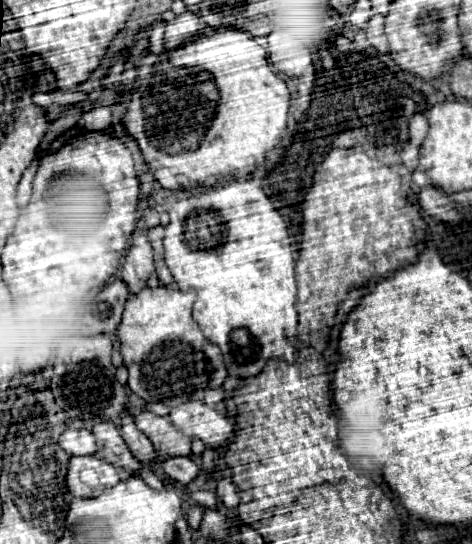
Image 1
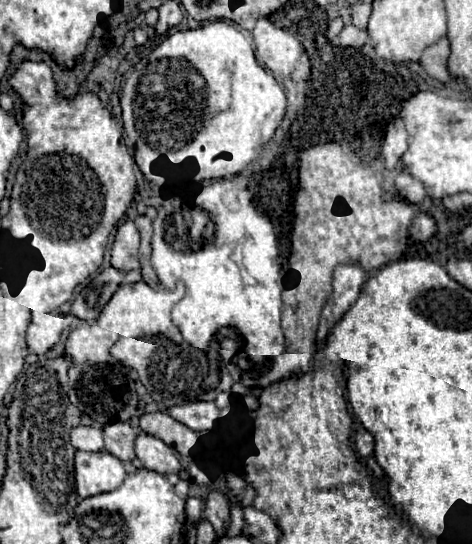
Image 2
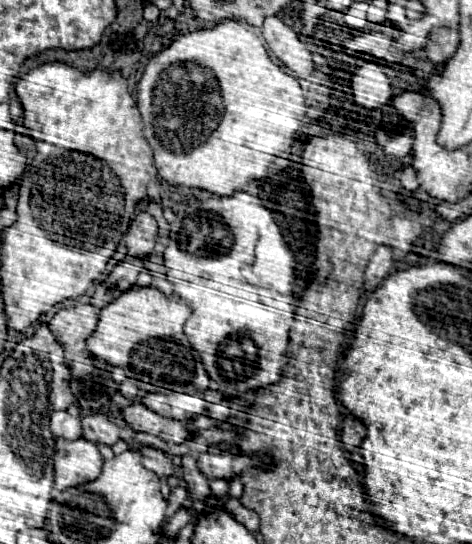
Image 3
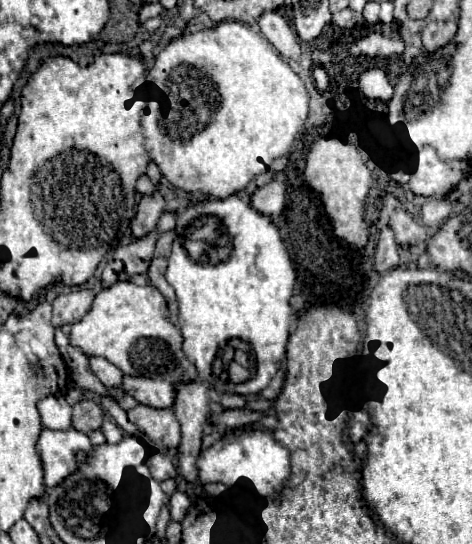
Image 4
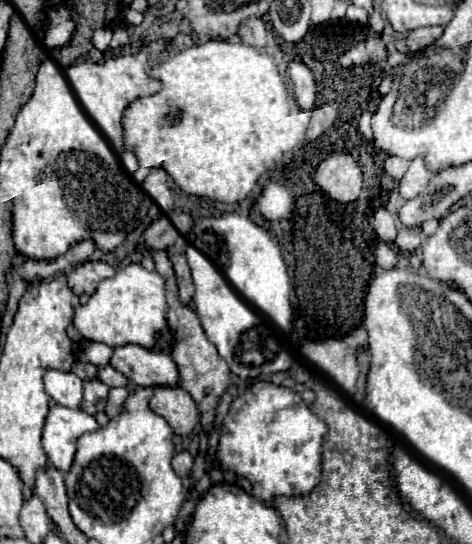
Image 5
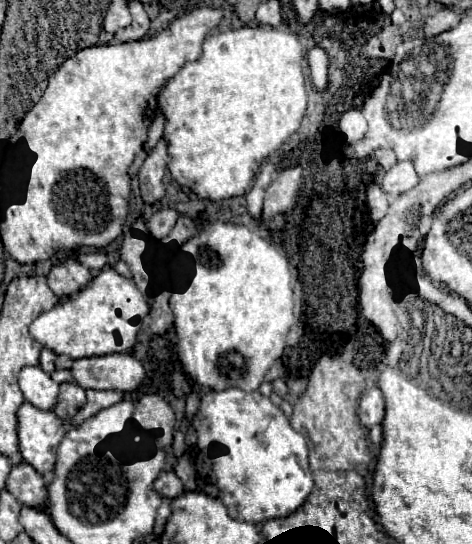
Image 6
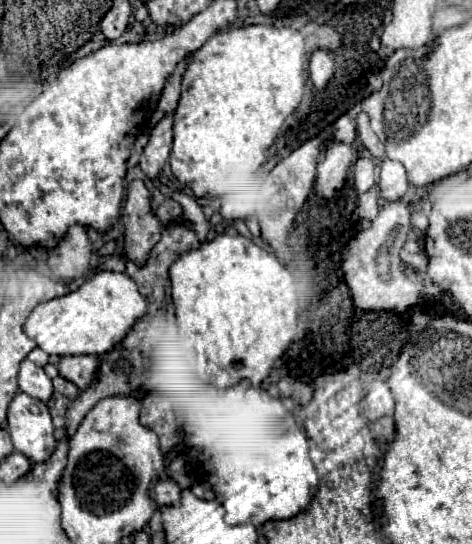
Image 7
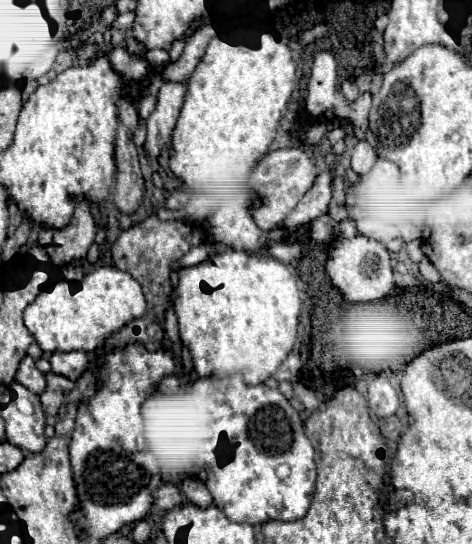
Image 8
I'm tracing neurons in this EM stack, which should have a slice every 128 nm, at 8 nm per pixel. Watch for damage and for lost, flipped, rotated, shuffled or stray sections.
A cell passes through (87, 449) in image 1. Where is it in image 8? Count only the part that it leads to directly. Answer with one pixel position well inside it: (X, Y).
(31, 378)

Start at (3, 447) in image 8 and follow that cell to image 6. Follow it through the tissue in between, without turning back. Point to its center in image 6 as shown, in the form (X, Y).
(25, 483)

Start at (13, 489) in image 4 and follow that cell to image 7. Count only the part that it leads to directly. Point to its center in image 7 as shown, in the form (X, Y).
(9, 346)

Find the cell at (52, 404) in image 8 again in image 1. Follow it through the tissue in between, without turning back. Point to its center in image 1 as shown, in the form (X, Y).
(111, 447)

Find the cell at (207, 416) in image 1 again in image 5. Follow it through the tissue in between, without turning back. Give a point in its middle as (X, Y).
(145, 368)

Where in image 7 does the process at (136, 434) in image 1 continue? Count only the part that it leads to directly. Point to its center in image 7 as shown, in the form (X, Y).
(167, 493)

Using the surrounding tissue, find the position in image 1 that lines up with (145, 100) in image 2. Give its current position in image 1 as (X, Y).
(159, 103)

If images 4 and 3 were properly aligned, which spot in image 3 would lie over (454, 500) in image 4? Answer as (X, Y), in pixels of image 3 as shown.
(454, 500)

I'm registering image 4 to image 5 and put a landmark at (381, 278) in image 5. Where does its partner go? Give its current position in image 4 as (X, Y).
(381, 273)

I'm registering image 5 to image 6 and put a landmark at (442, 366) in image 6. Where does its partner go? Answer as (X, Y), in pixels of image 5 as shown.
(442, 371)

